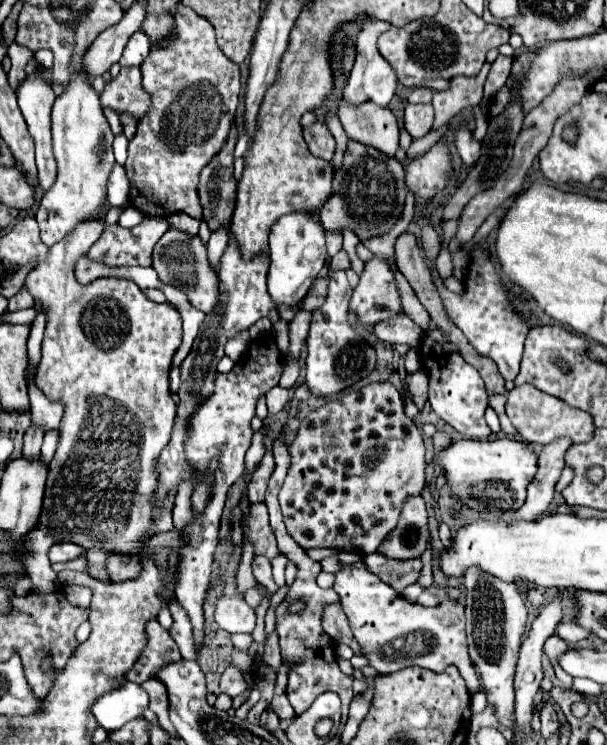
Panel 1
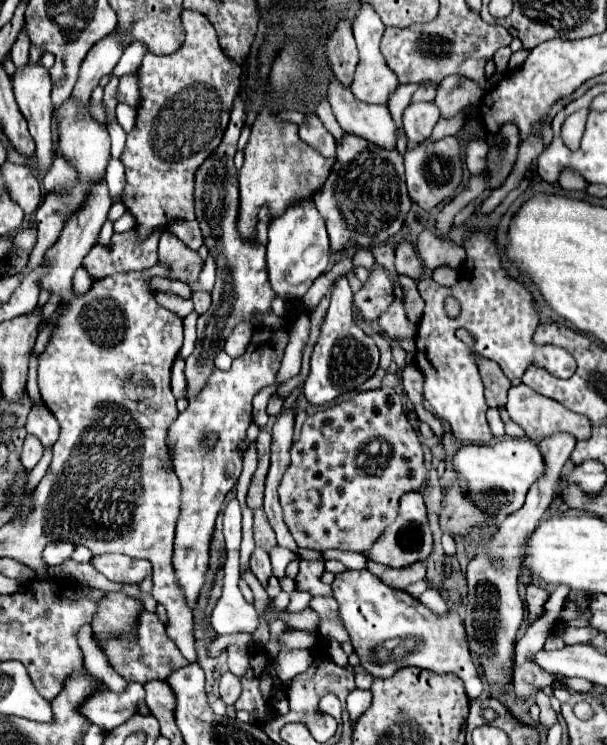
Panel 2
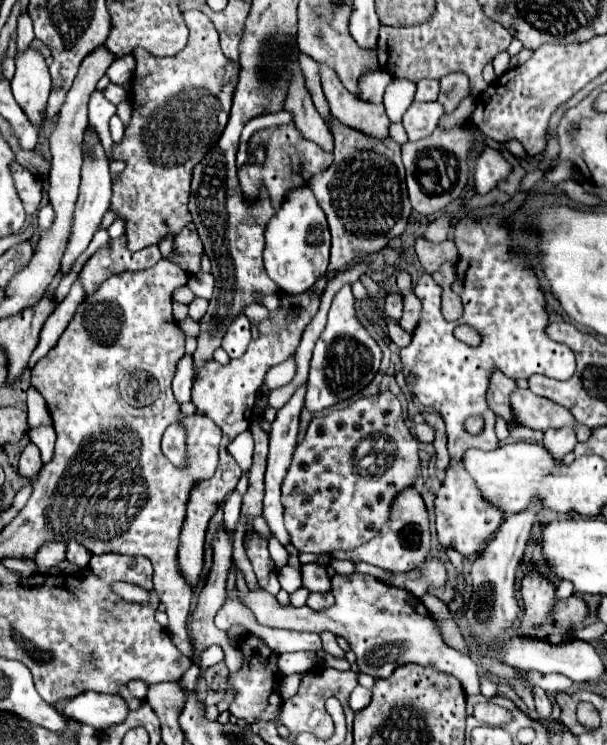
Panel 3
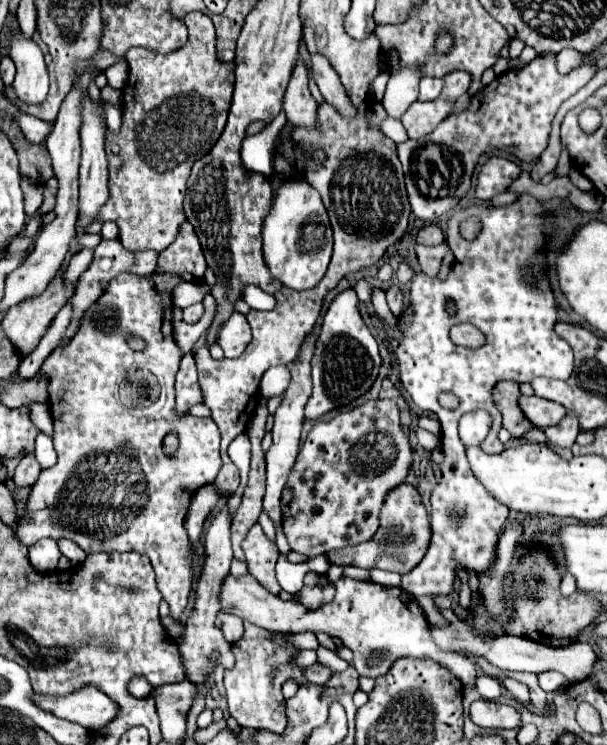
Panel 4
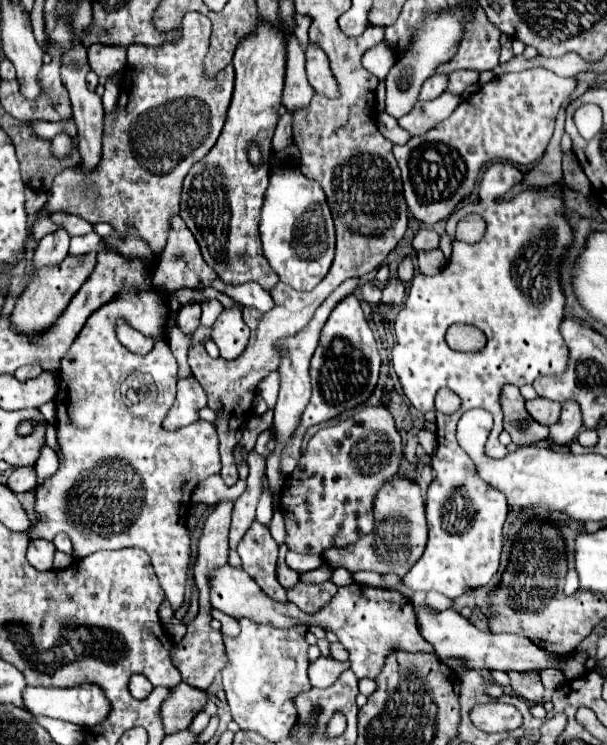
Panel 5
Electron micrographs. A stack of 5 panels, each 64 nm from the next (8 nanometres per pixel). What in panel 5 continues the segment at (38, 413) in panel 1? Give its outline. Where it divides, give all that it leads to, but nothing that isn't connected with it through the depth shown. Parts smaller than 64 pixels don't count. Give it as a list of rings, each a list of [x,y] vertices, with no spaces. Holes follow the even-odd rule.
[[[44,446],[42,454],[40,454],[38,462],[36,462],[36,488],[40,484],[44,484],[44,480],[48,476],[54,476],[56,470],[58,470],[58,456],[48,446]]]

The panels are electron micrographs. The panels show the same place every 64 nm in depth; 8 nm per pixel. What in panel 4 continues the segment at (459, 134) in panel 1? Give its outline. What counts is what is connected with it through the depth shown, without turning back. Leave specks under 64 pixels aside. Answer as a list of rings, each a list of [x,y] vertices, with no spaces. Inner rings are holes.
[[[492,156],[480,170],[478,174],[478,186],[476,186],[476,196],[480,200],[492,200],[492,196],[506,192],[508,186],[520,176],[520,168],[502,158],[502,156]]]

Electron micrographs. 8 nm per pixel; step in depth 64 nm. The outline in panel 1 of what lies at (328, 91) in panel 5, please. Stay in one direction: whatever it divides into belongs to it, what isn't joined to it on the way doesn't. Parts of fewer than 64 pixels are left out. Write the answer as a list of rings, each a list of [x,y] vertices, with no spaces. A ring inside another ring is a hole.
[[[342,96],[338,102],[338,118],[348,138],[366,146],[374,146],[380,152],[394,156],[398,150],[398,122],[390,108],[382,108],[372,102],[348,104]]]

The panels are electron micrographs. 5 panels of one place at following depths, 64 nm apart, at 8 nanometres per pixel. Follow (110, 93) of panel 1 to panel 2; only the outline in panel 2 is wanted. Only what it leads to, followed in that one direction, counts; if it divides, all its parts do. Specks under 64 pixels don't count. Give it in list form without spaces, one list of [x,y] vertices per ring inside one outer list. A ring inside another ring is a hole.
[[[128,74],[120,78],[118,84],[118,100],[130,104],[132,108],[138,108],[140,104],[140,90],[138,90],[138,76],[136,74]]]

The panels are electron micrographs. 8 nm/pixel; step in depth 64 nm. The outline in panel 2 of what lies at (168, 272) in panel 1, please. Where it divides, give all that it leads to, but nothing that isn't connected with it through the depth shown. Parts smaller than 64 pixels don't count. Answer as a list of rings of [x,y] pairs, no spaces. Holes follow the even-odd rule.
[[[164,230],[160,236],[160,246],[158,246],[158,256],[160,262],[172,266],[170,270],[180,282],[192,282],[198,278],[200,270],[202,270],[202,260],[198,256],[198,252],[188,250],[172,232]],[[194,292],[192,294],[192,302],[194,302],[194,312],[196,314],[204,314],[210,308],[210,294]]]

